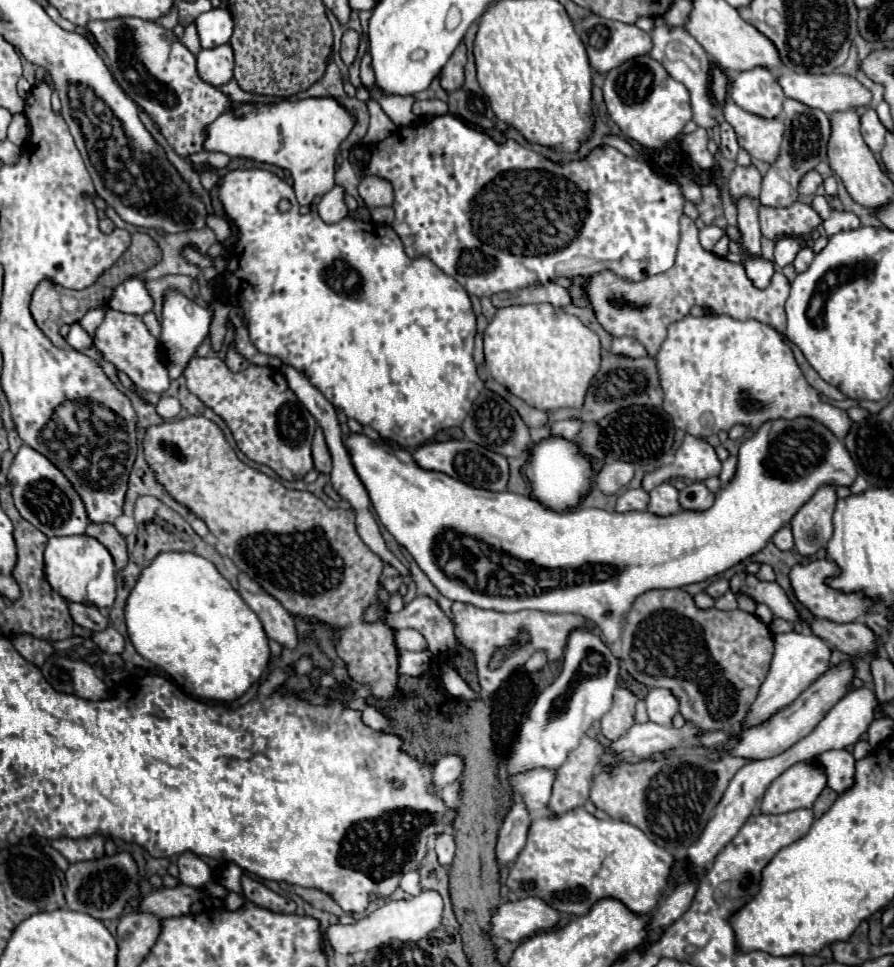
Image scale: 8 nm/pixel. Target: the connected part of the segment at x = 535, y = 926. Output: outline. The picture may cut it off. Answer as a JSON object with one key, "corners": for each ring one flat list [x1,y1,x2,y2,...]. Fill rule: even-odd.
{"corners":[[526,898,502,904,492,916,492,938,510,942,524,940,538,930,552,928,558,922,558,912,546,906,540,898]]}

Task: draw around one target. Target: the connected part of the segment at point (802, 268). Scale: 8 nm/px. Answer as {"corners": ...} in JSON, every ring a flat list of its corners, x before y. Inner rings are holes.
{"corners":[[802,248,802,250,798,252,796,260,794,260,796,274,802,274,802,272,806,272,806,270,808,270,808,266,812,264,812,260,814,260,814,252,812,252,812,248]]}

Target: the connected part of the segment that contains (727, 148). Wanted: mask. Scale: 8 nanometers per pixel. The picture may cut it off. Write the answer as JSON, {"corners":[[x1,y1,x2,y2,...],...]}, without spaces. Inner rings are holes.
{"corners":[[720,122,720,146,718,146,720,154,726,158,726,160,736,160,738,156,738,142,736,142,736,134,732,130,732,126,728,122]]}

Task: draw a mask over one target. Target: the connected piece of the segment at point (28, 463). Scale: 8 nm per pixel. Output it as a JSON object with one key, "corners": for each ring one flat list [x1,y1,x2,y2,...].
{"corners":[[22,446,16,454,10,472,8,482,12,486,14,504,24,520,28,520,34,528,38,528,48,538,52,536,70,536,70,534,84,534,88,526,86,510,82,506,82,500,78,494,74,494,74,488,70,482,66,482,64,474,42,454,38,454,30,446]]}

